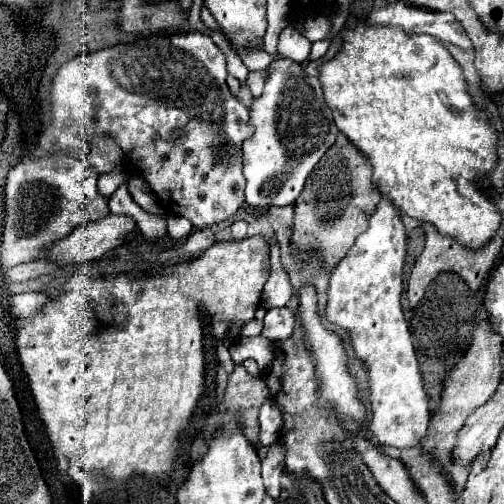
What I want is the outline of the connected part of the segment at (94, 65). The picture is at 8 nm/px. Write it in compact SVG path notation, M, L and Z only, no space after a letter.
M199 32L151 36L81 54L65 62L53 78L51 152L87 150L95 132L109 132L121 146L123 160L135 164L167 214L187 218L197 230L223 222L245 200L241 144L251 136L249 110L229 92L225 78L223 52L209 36Z

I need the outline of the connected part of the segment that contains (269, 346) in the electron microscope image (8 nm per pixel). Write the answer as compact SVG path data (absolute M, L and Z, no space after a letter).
M263 336L241 338L239 344L235 344L231 348L231 358L237 364L247 360L247 358L253 358L259 364L259 370L267 372L269 366L273 364L273 342L263 338Z

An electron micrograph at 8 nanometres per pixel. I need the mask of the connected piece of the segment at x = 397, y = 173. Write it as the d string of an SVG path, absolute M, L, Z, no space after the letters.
M359 22L357 28L351 28L351 30L343 32L343 48L331 62L325 62L319 68L319 82L323 86L325 102L333 112L333 120L335 120L337 128L369 158L369 162L373 166L373 180L379 186L381 194L387 194L403 214L407 214L411 218L417 218L417 220L431 222L443 236L455 238L461 246L465 246L471 252L481 252L483 248L487 248L491 244L491 240L495 238L495 234L501 226L501 212L489 198L485 198L481 192L475 192L473 182L479 182L481 178L495 172L497 162L499 162L497 160L497 150L495 150L495 146L499 142L499 134L497 134L489 114L483 108L477 108L473 96L469 94L467 82L463 78L463 68L453 60L453 56L445 50L445 46L435 42L433 36L407 36L399 28L387 28L387 26L373 28L373 26L367 26L365 22Z

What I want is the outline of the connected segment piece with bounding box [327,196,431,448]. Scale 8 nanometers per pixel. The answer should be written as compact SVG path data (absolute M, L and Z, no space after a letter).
M387 196L377 204L375 214L369 218L369 226L363 234L357 236L353 248L337 264L329 280L329 300L327 300L327 320L343 326L351 332L351 342L355 354L369 368L369 392L371 392L371 410L373 418L369 422L369 432L379 444L395 448L423 448L423 438L427 436L431 414L429 414L429 394L423 386L423 376L415 358L415 349L409 324L401 310L401 292L403 292L403 264L407 254L407 230L401 222L401 212L395 210Z

